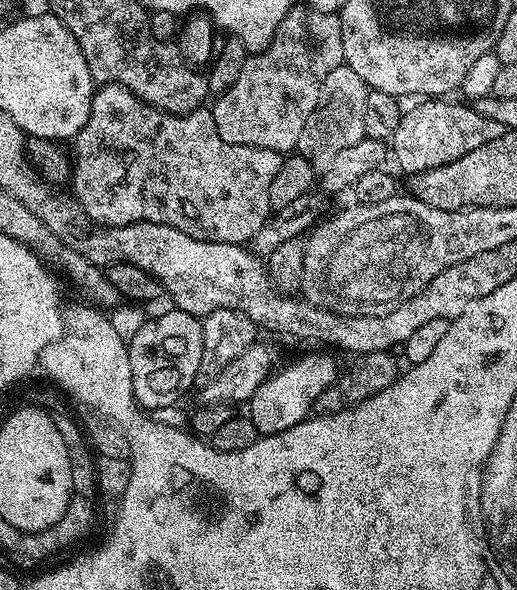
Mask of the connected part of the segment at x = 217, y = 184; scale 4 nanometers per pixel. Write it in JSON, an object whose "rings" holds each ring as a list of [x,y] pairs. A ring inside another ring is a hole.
{"rings":[[[105,83],[97,86],[92,93],[90,115],[86,117],[86,125],[76,135],[70,147],[70,188],[81,209],[92,218],[94,223],[103,223],[105,227],[121,227],[131,223],[165,223],[174,229],[182,229],[182,233],[190,233],[195,239],[205,239],[215,243],[247,244],[262,229],[262,225],[270,217],[270,181],[274,181],[274,173],[278,173],[282,162],[281,152],[261,147],[246,145],[230,145],[218,137],[218,129],[214,125],[211,110],[191,111],[188,115],[172,115],[168,111],[160,111],[142,102],[137,95],[130,93],[119,83]]]}

